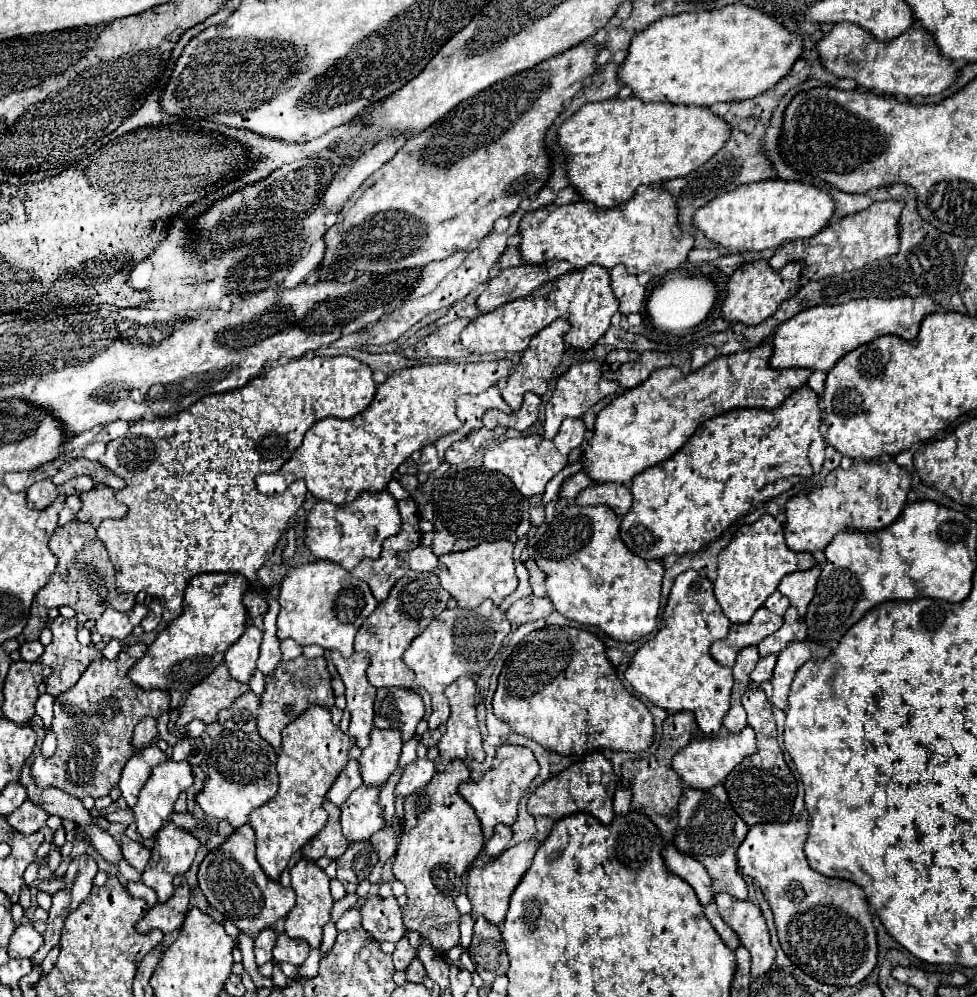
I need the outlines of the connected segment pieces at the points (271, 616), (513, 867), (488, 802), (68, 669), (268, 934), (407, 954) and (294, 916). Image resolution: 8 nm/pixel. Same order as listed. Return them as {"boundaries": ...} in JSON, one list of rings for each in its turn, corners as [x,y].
{"boundaries":[[[[270,601],[268,603],[268,617],[264,621],[264,641],[260,647],[260,655],[258,658],[258,669],[268,675],[270,671],[274,671],[274,667],[278,665],[278,661],[282,659],[280,653],[280,641],[276,637],[276,617],[278,617],[278,601]]],[[[536,839],[522,841],[522,843],[506,849],[500,857],[486,863],[484,867],[472,867],[468,871],[468,899],[472,901],[472,917],[482,915],[494,925],[500,925],[504,921],[508,903],[510,903],[510,895],[512,895],[514,887],[518,887],[524,873],[528,871],[538,847],[540,847],[540,841],[536,841]]],[[[504,745],[504,747],[500,747],[500,751],[494,757],[494,767],[488,773],[484,773],[484,777],[478,783],[468,781],[458,787],[458,793],[462,795],[462,799],[474,807],[474,811],[482,823],[482,831],[484,831],[486,839],[490,839],[494,835],[494,827],[498,823],[512,825],[516,821],[518,801],[522,799],[522,795],[526,793],[528,785],[534,781],[538,771],[540,771],[540,765],[536,763],[536,757],[532,755],[532,751],[528,747]]],[[[56,617],[52,623],[54,639],[40,655],[38,663],[48,665],[52,675],[46,679],[46,693],[58,697],[60,693],[68,691],[76,685],[80,675],[86,671],[90,661],[102,658],[102,652],[94,647],[84,647],[76,639],[76,619]]],[[[264,929],[258,933],[258,937],[254,939],[254,955],[256,955],[256,963],[264,965],[272,961],[272,949],[276,943],[276,933],[274,929]]],[[[400,939],[400,941],[396,943],[396,951],[392,953],[392,957],[394,957],[394,967],[396,967],[396,971],[404,971],[404,969],[410,965],[410,961],[414,959],[414,949],[410,947],[408,939]]],[[[300,859],[292,869],[292,889],[296,891],[296,905],[286,917],[286,935],[290,939],[304,939],[310,947],[318,947],[322,941],[322,927],[330,921],[330,909],[332,909],[332,895],[328,889],[328,877],[326,873],[314,863]]]]}

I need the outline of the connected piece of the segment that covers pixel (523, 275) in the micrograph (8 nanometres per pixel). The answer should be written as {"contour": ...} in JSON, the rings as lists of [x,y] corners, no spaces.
{"contour":[[[546,261],[540,265],[520,265],[520,267],[504,269],[498,277],[494,277],[486,285],[476,305],[482,309],[482,313],[490,313],[508,301],[526,297],[542,283],[556,279],[568,271],[574,271],[574,267],[564,261]]]}

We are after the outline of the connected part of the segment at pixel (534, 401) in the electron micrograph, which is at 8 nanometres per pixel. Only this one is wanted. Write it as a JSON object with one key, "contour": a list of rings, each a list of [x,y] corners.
{"contour":[[[526,393],[522,407],[518,411],[506,415],[508,417],[506,427],[518,429],[518,431],[526,431],[530,425],[536,423],[538,411],[540,411],[540,397],[534,395],[534,393]]]}

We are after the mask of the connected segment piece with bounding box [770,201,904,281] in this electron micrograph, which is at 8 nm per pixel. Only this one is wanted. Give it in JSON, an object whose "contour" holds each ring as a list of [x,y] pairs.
{"contour":[[[904,201],[872,203],[868,209],[864,209],[860,213],[852,213],[852,215],[842,217],[836,223],[830,223],[826,229],[820,231],[820,235],[814,235],[806,241],[803,239],[787,242],[778,247],[776,253],[770,259],[770,265],[774,269],[780,269],[790,261],[803,262],[804,258],[802,275],[810,281],[820,281],[820,279],[830,277],[830,275],[860,269],[868,261],[876,261],[876,259],[882,259],[882,257],[888,257],[888,255],[896,255],[896,251],[900,249],[898,219],[900,219],[902,207],[904,207]]]}

